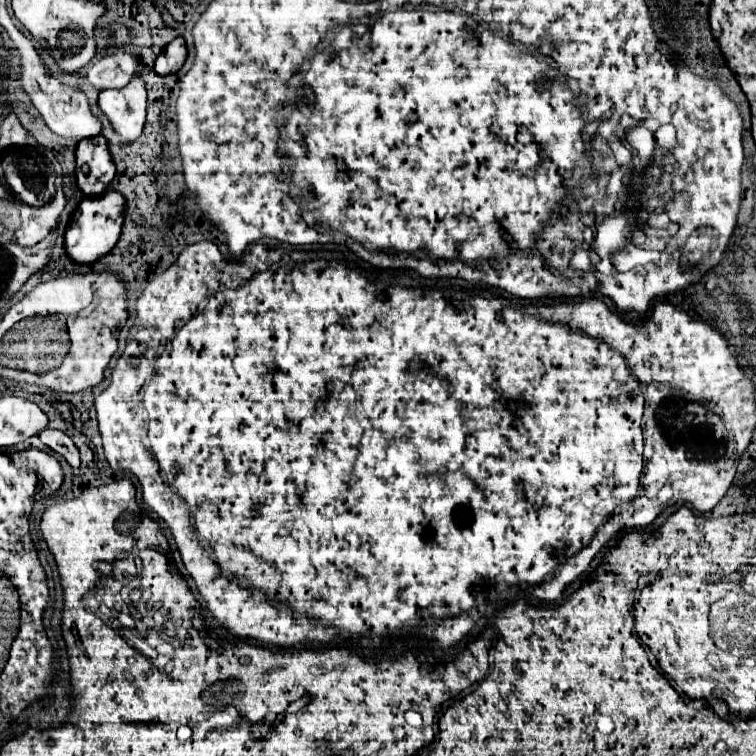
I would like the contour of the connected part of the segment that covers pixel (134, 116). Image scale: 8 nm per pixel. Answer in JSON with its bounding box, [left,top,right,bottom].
[99,78,145,142]

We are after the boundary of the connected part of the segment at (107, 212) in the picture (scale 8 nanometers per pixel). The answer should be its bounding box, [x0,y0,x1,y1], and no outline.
[65,190,125,264]

